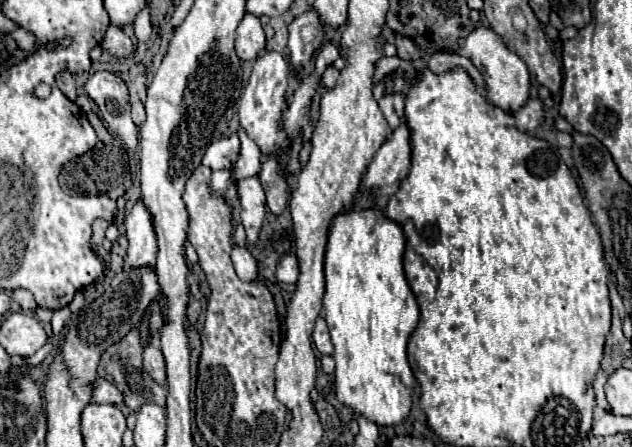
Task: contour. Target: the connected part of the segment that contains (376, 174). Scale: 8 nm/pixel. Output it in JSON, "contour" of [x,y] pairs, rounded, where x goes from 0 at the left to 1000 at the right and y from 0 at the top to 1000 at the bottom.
{"contour":[[[636,264],[633,282],[617,295],[611,318],[592,345],[576,398],[573,421],[595,430],[598,465],[614,456],[614,443],[630,430],[633,407],[649,380],[649,286]]]}

